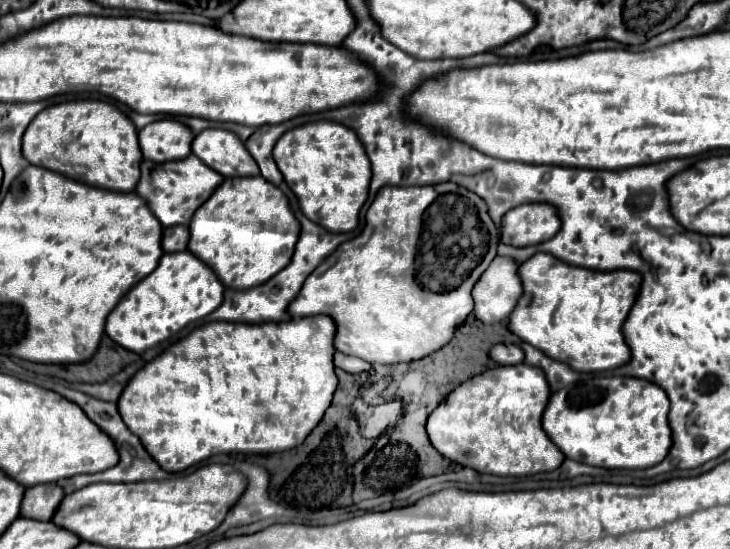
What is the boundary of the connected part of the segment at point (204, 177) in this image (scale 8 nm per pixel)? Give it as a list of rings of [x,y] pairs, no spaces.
[[[188,155],[186,159],[166,161],[166,163],[142,161],[140,169],[142,169],[142,175],[140,175],[140,181],[136,185],[136,193],[146,201],[146,205],[150,207],[154,217],[162,223],[162,227],[188,225],[194,211],[224,181],[222,175],[218,175],[214,169],[206,167],[196,155]]]

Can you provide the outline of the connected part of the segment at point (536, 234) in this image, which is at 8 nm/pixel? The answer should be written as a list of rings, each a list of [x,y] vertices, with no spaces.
[[[530,203],[510,209],[502,217],[500,243],[514,247],[538,245],[552,239],[560,229],[560,219],[556,209],[546,203]]]

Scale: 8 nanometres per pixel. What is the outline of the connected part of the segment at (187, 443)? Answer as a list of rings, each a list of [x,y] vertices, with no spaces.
[[[318,315],[318,317],[302,317],[302,319],[288,319],[288,321],[266,321],[266,323],[254,323],[254,325],[246,325],[246,323],[230,323],[230,321],[212,321],[212,323],[204,323],[198,329],[194,329],[186,339],[174,343],[170,349],[166,349],[162,355],[158,355],[156,359],[152,359],[150,363],[146,363],[142,369],[138,369],[134,373],[134,377],[128,381],[128,385],[124,387],[120,399],[118,399],[118,413],[122,417],[122,421],[126,423],[126,427],[140,437],[144,449],[150,453],[150,457],[164,469],[170,473],[176,471],[184,471],[212,455],[218,453],[278,453],[278,451],[286,451],[292,447],[298,447],[298,443],[302,443],[302,439],[306,439],[306,435],[320,423],[324,411],[328,409],[332,395],[336,391],[338,379],[334,373],[334,365],[332,365],[332,355],[334,355],[334,347],[332,347],[332,339],[334,339],[334,321],[326,315]]]

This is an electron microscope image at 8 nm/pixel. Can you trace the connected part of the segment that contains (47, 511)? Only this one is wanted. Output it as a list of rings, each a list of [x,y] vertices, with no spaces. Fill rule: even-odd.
[[[56,483],[34,485],[24,493],[20,515],[36,521],[50,521],[62,497],[64,497],[64,491]]]

